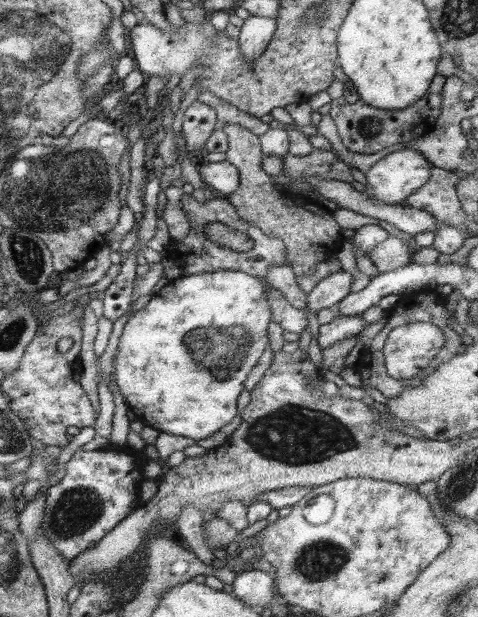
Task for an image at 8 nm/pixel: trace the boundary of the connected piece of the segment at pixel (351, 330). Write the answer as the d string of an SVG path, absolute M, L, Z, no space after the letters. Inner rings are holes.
M342 315L342 317L332 319L330 323L320 325L316 341L324 349L324 347L328 347L332 343L338 343L340 339L358 337L358 333L362 333L362 329L366 325L368 323L362 319L362 315Z

